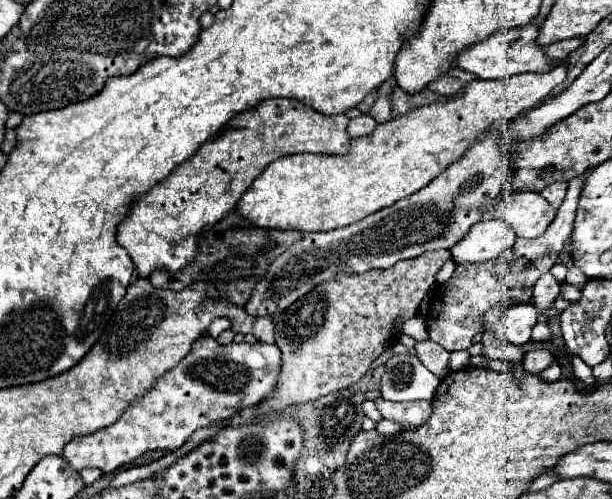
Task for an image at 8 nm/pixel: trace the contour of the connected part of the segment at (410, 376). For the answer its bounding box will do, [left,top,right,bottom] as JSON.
[381,355,439,401]

